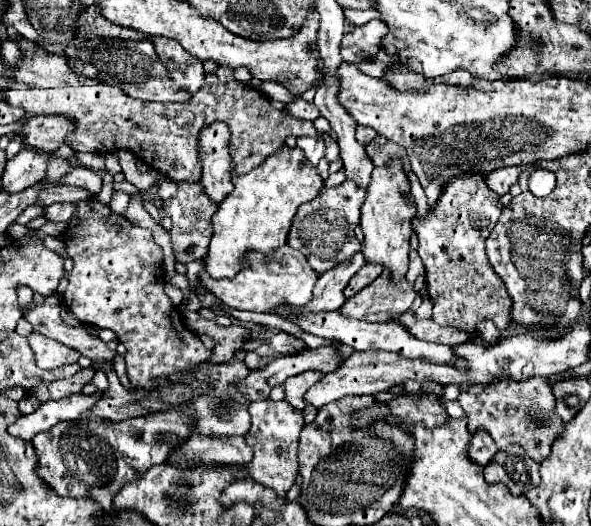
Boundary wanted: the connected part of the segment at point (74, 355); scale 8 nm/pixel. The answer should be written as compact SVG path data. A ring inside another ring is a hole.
M37 331L29 335L29 345L35 351L35 359L41 369L57 369L65 363L75 363L81 357L79 351L71 351L71 347L63 347L61 343L55 343L55 339L47 339Z

